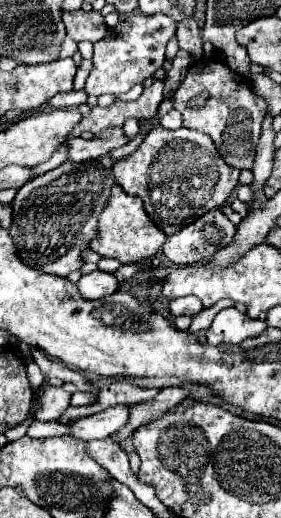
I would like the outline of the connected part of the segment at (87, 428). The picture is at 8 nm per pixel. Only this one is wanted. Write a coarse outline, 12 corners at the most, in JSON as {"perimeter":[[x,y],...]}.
{"perimeter":[[129,406],[69,422],[69,434],[103,440],[125,426]]}

